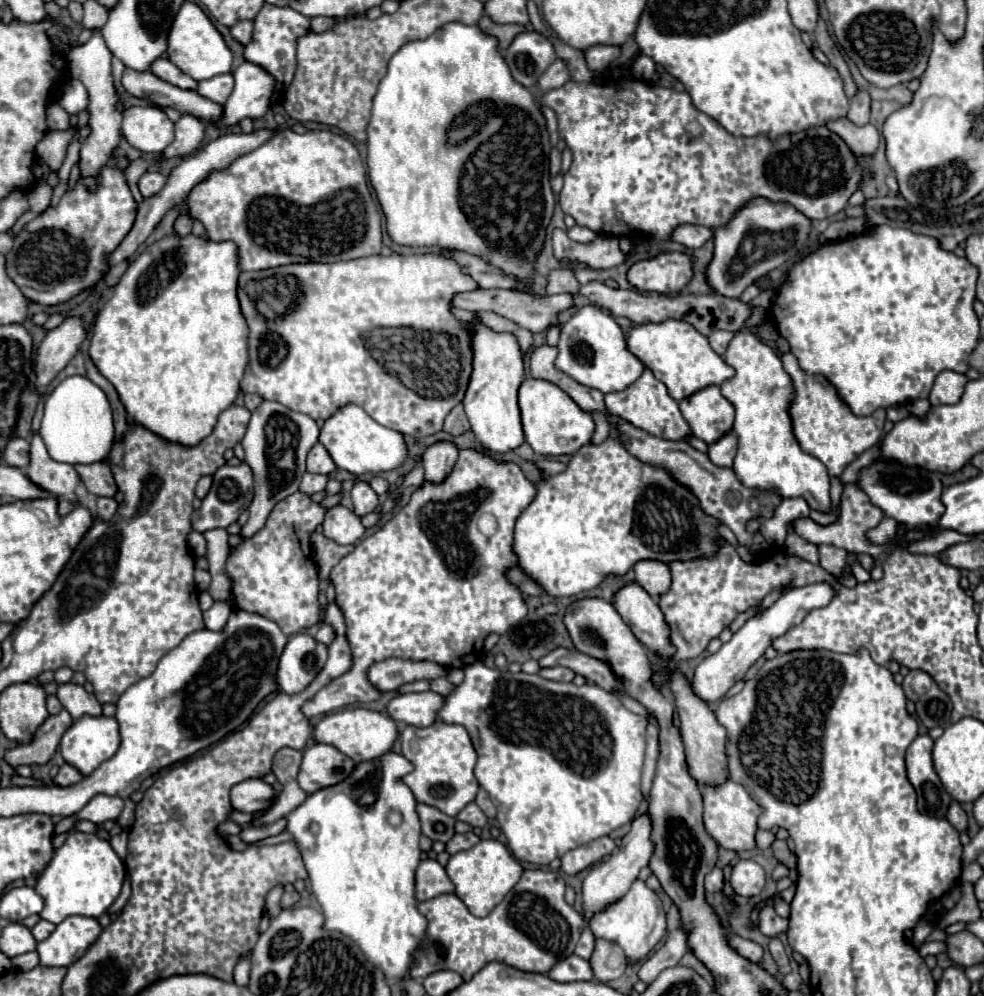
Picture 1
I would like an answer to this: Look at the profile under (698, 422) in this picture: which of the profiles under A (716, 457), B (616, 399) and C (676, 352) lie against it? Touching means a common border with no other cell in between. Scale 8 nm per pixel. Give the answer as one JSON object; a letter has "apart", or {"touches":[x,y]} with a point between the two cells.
{"A":{"touches":[719,437]},"B":{"touches":[684,418]},"C":{"touches":[698,389]}}

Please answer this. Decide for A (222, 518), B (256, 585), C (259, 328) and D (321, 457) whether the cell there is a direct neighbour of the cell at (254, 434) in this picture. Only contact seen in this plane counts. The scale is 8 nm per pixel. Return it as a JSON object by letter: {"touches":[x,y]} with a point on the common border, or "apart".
{"A":{"touches":[253,482]},"B":{"touches":[269,514]},"C":{"touches":[290,408]},"D":{"touches":[307,455]}}

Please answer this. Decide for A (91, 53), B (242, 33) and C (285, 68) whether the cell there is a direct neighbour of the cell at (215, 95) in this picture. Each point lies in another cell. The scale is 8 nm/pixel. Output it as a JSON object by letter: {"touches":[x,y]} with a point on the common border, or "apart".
{"A":"apart","B":"apart","C":"apart"}

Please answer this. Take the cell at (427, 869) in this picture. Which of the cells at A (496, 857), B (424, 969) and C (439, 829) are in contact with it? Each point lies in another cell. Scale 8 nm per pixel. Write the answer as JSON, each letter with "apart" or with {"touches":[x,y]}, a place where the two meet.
{"A":{"touches":[450,879]},"B":{"touches":[436,896]},"C":"apart"}

